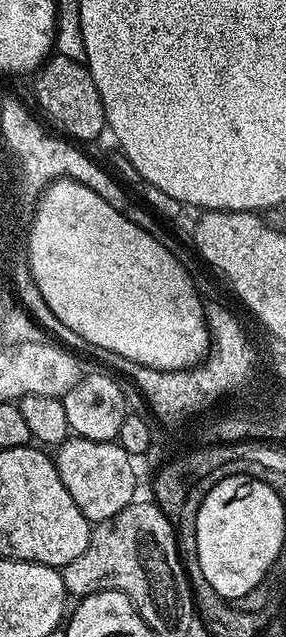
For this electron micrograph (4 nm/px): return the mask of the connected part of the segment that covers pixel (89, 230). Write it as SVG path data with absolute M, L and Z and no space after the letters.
M55 180L52 184L48 184L43 189L42 196L35 207L35 215L31 219L30 229L25 236L26 242L27 251L25 251L25 257L31 267L37 288L41 290L41 296L48 304L49 309L53 310L53 314L69 330L73 330L81 338L85 338L87 343L91 343L95 350L104 348L105 351L112 352L115 356L120 356L118 358L120 361L132 360L141 366L149 366L153 370L161 370L162 372L185 370L186 368L202 365L212 351L211 332L207 328L207 316L203 312L204 301L202 299L199 300L199 292L195 289L195 284L191 281L190 274L183 269L182 262L174 256L173 253L175 252L171 248L163 246L153 234L142 229L141 226L129 222L129 218L125 218L125 214L113 210L113 206L109 206L109 202L105 202L105 198L101 198L101 194L93 194L93 190L89 190L89 186L72 180Z

